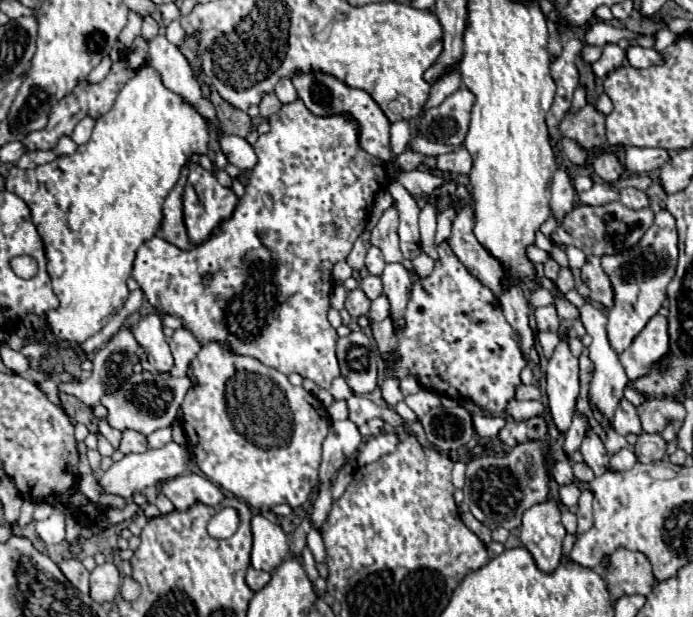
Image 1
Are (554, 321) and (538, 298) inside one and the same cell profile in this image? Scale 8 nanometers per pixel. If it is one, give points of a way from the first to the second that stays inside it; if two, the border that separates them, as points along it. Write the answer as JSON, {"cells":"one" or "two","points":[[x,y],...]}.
{"cells":"two","points":[[540,331],[536,323],[536,309],[538,307],[546,307],[546,305],[554,305]]}

